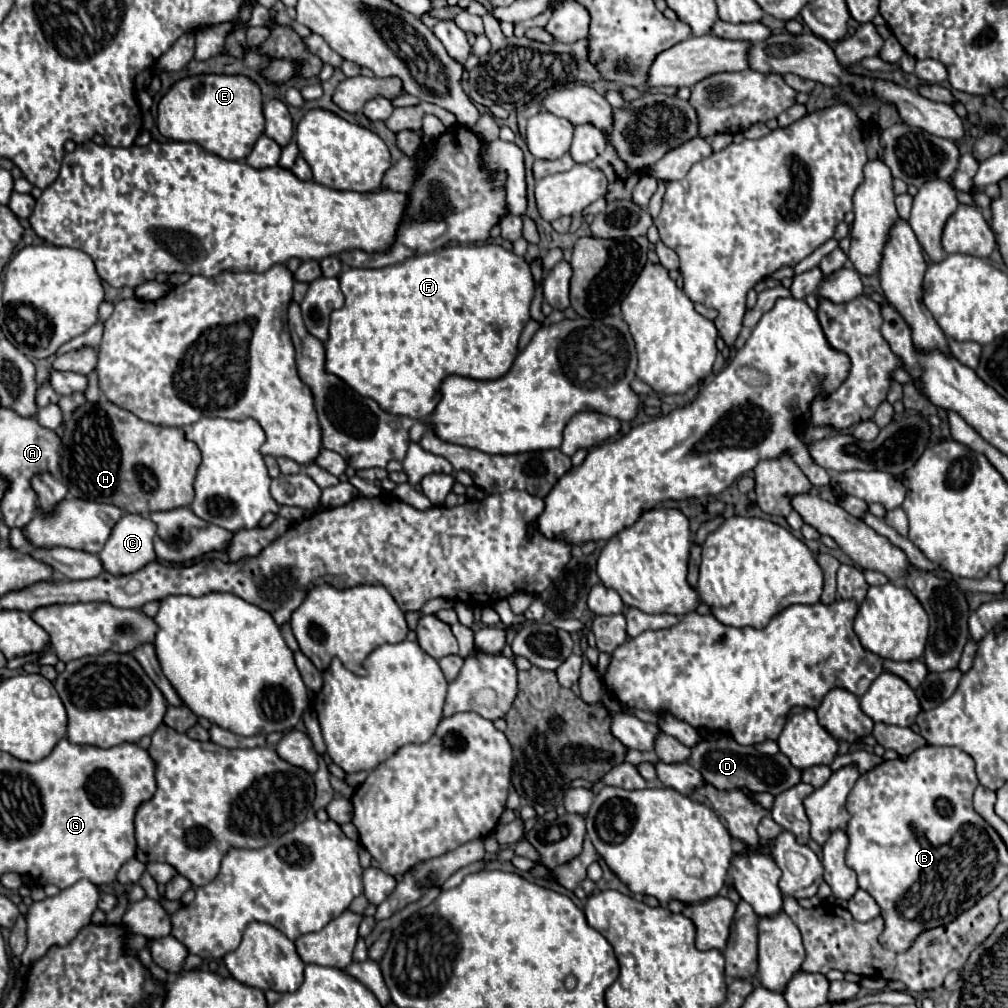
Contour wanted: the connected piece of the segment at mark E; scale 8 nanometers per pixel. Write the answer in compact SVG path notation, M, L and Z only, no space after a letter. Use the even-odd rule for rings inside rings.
M191 75L177 81L159 101L157 129L171 141L195 141L209 153L241 161L263 133L261 89L245 75Z

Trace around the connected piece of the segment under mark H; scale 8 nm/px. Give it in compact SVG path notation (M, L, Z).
M105 399L77 407L65 419L63 429L61 477L71 497L109 503L123 513L137 515L189 507L193 503L193 481L201 453L195 443L185 439L183 429L145 423Z

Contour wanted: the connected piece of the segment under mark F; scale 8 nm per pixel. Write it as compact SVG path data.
M489 243L482 245L458 244L445 247L441 251L417 255L417 257L407 259L401 265L389 265L383 269L347 269L345 273L341 273L339 283L341 283L341 291L345 295L345 305L343 305L343 309L331 313L329 339L325 343L325 357L327 357L325 371L343 379L361 397L375 399L383 411L387 411L391 415L405 415L411 419L427 419L435 411L435 407L441 401L441 383L449 375L461 375L461 377L471 377L471 379L499 379L499 377L503 377L509 371L513 359L517 357L517 341L519 341L519 335L521 335L525 323L529 321L529 305L531 305L533 295L535 295L535 285L533 285L533 277L531 277L527 261L523 257L513 255L511 251L507 251L499 245Z

